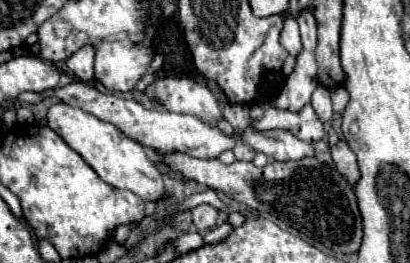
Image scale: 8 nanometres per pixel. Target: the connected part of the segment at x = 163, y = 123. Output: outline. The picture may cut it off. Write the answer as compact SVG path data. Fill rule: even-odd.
M70 82L64 88L56 88L56 98L66 102L68 106L80 108L80 110L96 116L98 120L114 124L132 140L144 144L146 148L160 150L160 152L180 150L180 152L192 154L196 158L218 158L220 152L232 150L238 140L236 132L224 134L218 126L212 126L212 124L200 120L198 116L176 114L176 112L168 112L168 110L146 110L136 100L114 96L112 92L100 92L94 86L86 86L82 82Z

